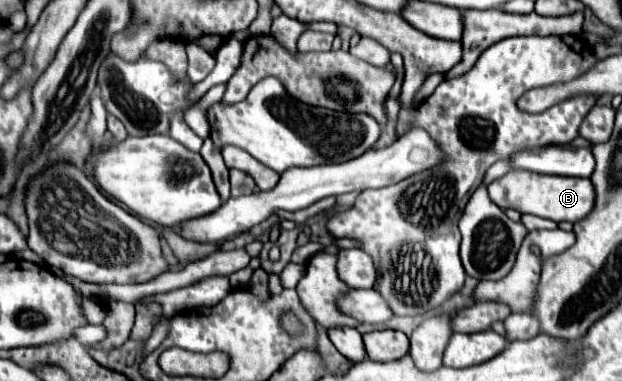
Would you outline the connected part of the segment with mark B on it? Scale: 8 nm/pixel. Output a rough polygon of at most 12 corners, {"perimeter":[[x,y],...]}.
{"perimeter":[[510,170],[488,184],[502,210],[578,222],[590,178]]}

